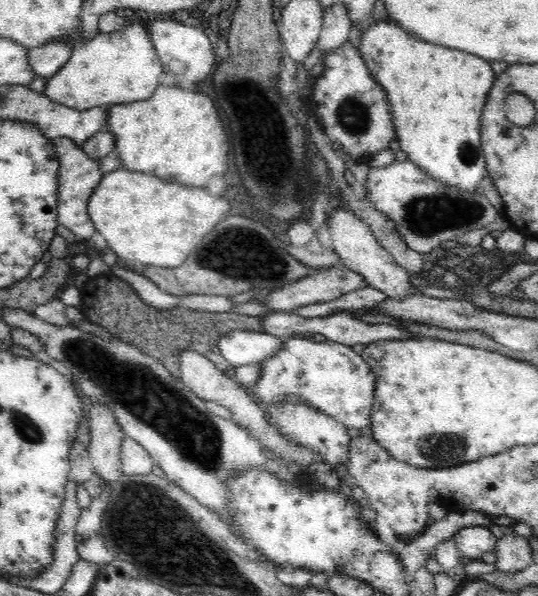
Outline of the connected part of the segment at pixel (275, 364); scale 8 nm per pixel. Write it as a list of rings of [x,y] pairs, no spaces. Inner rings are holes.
[[[310,336],[305,339],[288,337],[275,355],[264,359],[258,365],[260,365],[261,377],[252,385],[247,385],[246,390],[262,407],[269,403],[281,405],[281,403],[285,403],[285,397],[296,395],[296,397],[300,397],[300,401],[312,405],[319,411],[324,411],[329,417],[342,423],[348,429],[355,427],[355,429],[361,430],[370,425],[375,399],[376,375],[362,355],[353,351],[351,347],[328,340],[325,343],[315,343]]]

